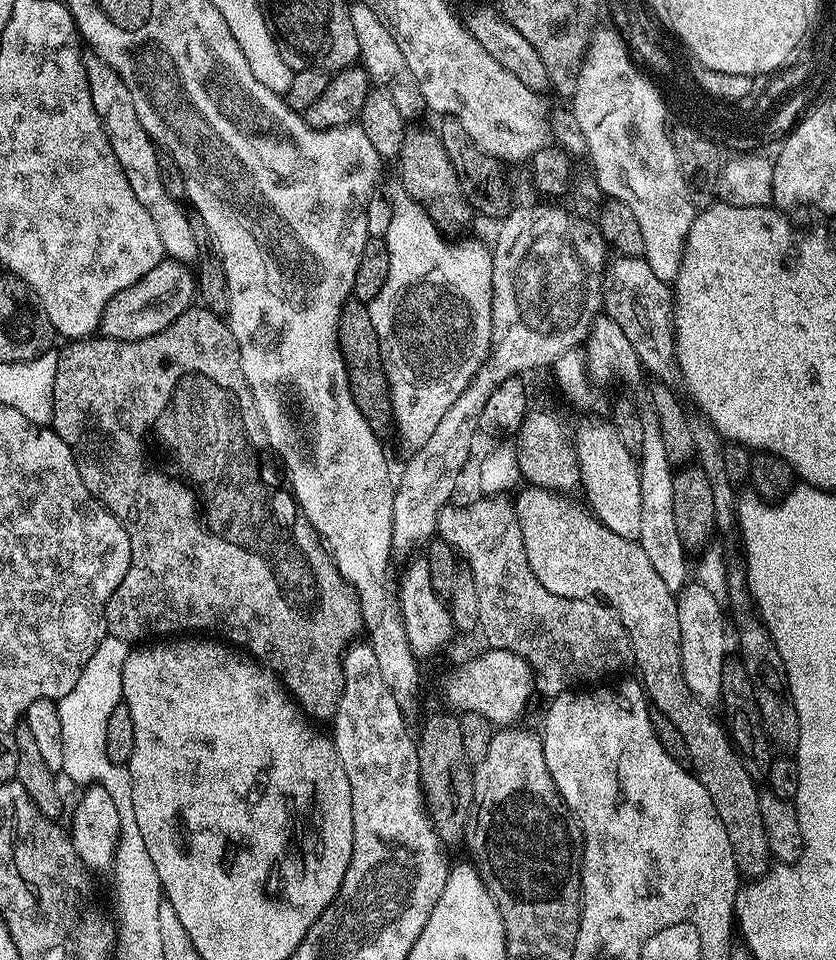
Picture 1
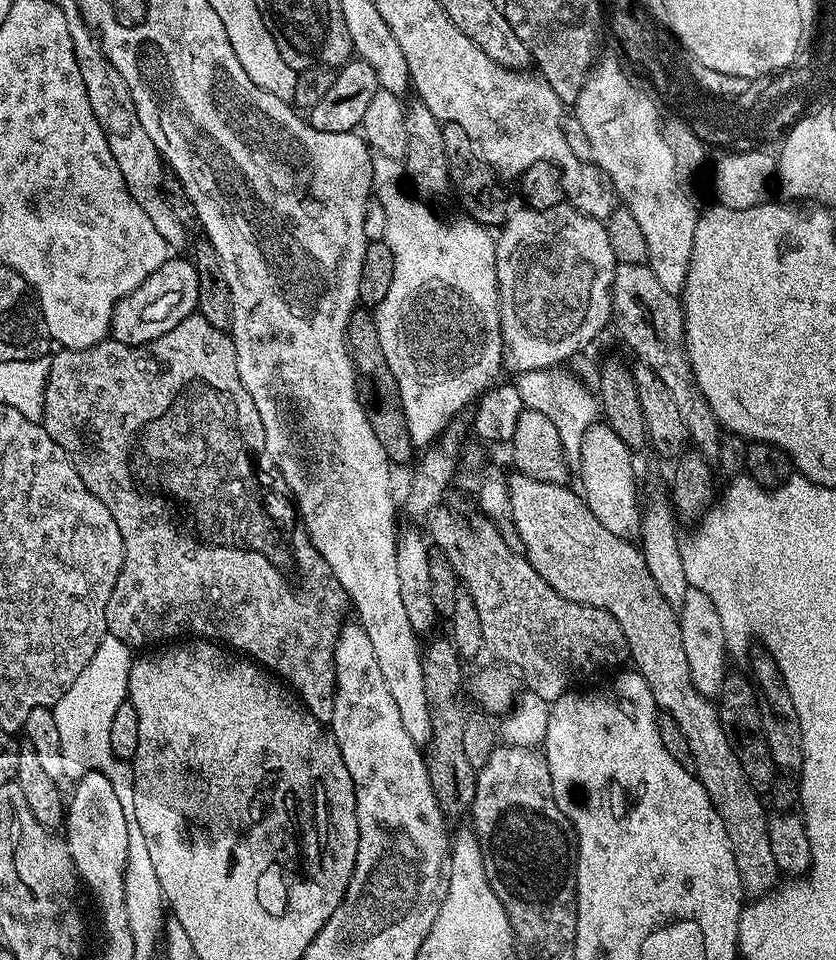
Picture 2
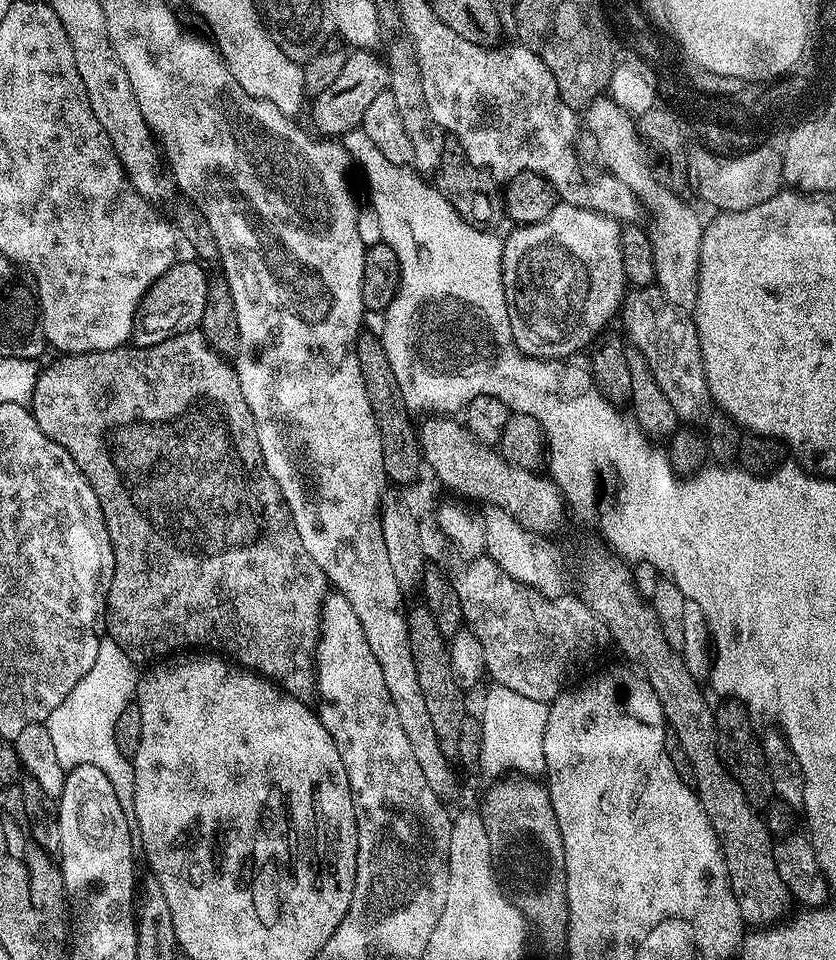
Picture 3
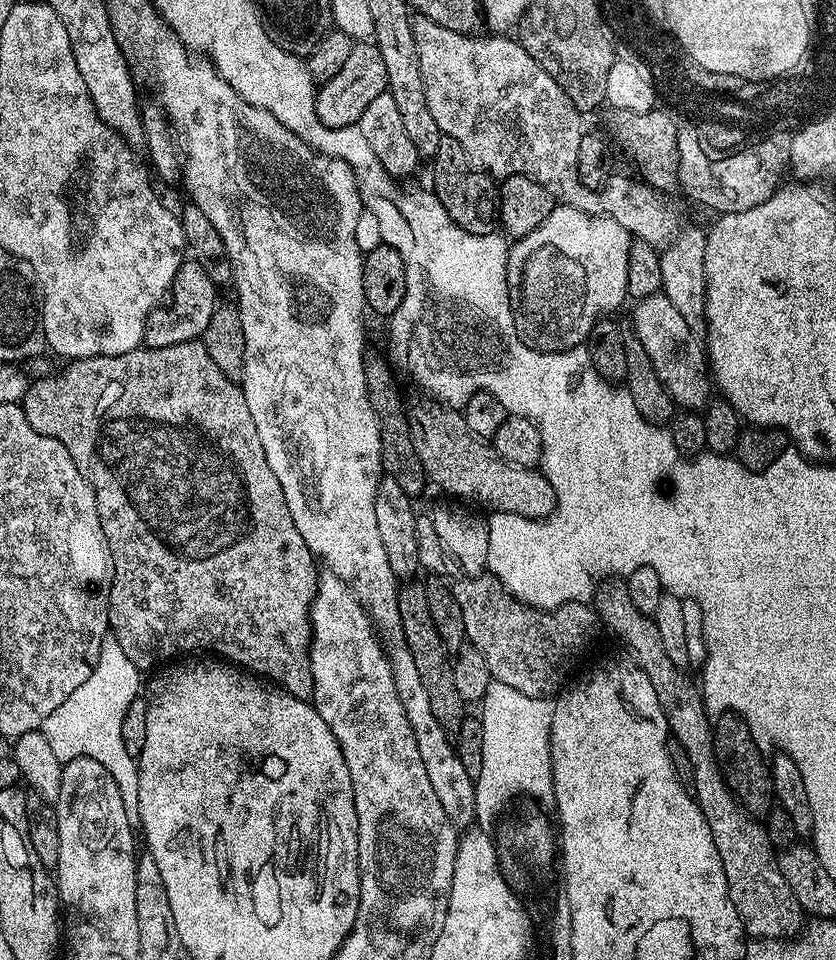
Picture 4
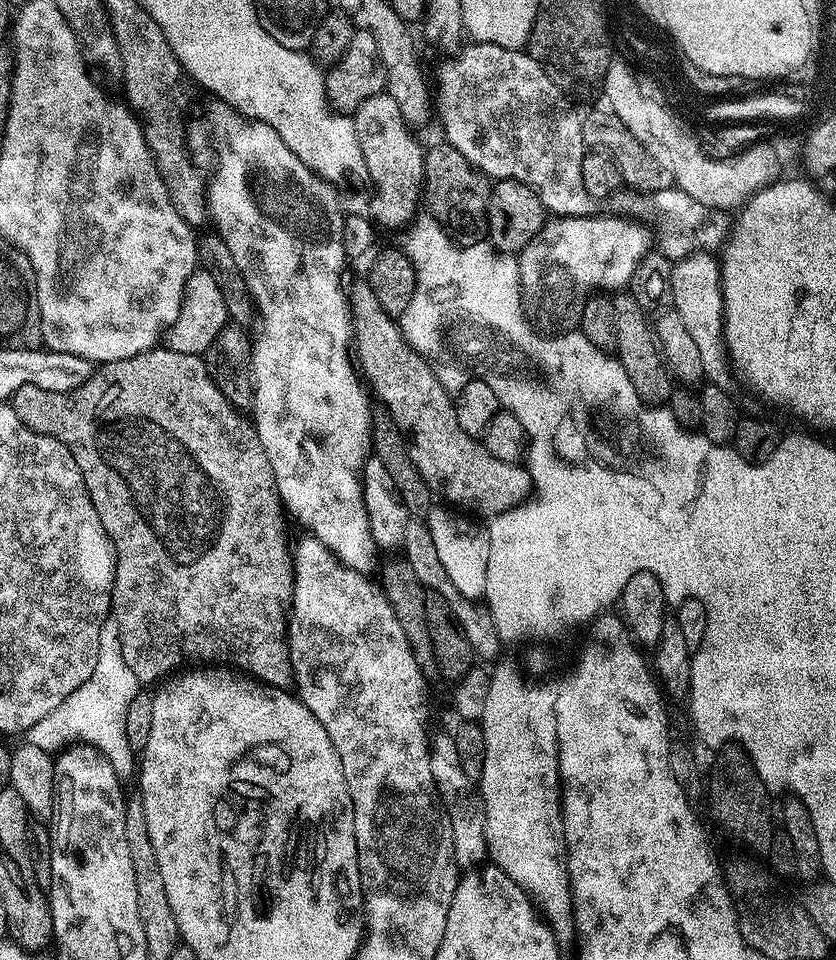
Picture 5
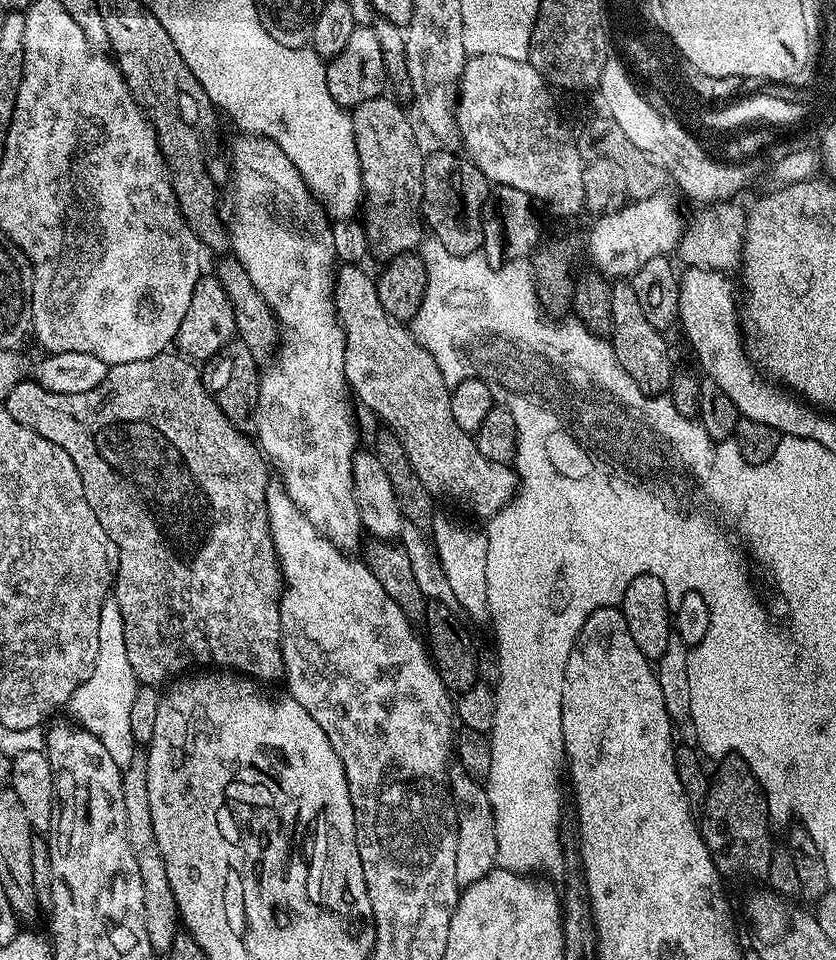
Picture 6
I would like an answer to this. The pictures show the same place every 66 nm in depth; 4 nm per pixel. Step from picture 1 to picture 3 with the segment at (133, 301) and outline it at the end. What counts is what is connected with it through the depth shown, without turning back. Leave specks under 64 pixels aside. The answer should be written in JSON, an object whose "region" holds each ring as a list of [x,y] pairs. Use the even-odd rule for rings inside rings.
{"region":[[[181,259],[172,265],[162,278],[150,286],[150,290],[136,307],[136,317],[132,322],[131,343],[137,348],[154,346],[180,332],[191,332],[197,327],[207,304],[209,273],[204,273],[195,259]]]}

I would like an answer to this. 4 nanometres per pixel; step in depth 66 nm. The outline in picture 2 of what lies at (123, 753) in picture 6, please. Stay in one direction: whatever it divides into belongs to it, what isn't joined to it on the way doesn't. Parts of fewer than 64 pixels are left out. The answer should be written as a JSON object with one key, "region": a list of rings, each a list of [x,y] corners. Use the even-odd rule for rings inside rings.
{"region":[[[105,634],[102,642],[98,642],[98,650],[94,650],[94,658],[86,662],[86,670],[78,674],[74,686],[70,686],[52,708],[58,726],[58,742],[62,742],[65,777],[79,778],[87,772],[101,772],[110,778],[110,786],[114,786],[122,798],[131,797],[132,769],[110,750],[110,722],[114,722],[118,706],[128,700],[128,675],[133,659],[133,649],[126,642]]]}

